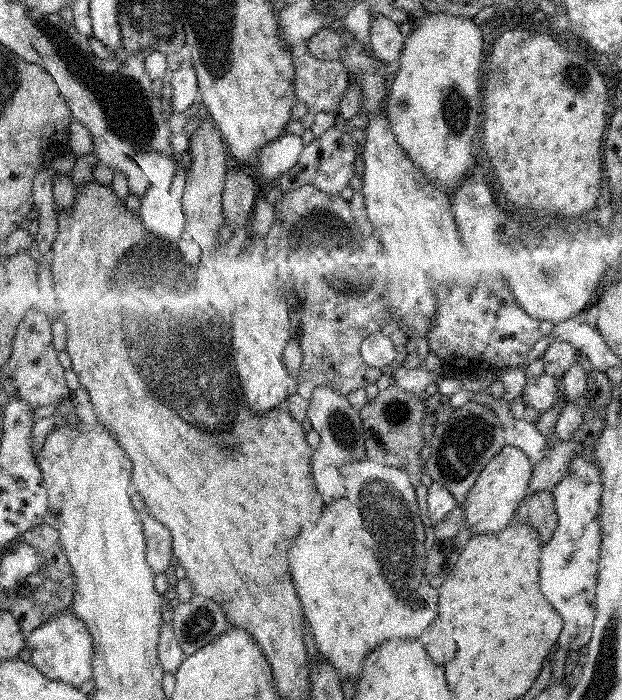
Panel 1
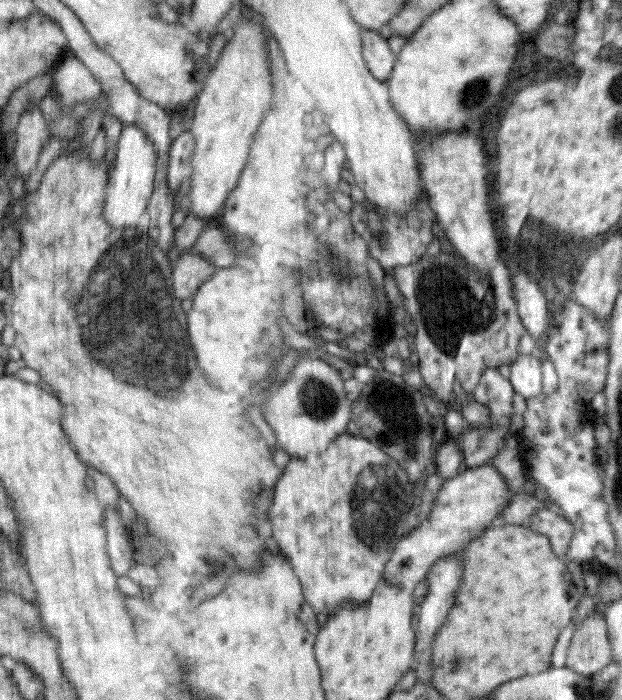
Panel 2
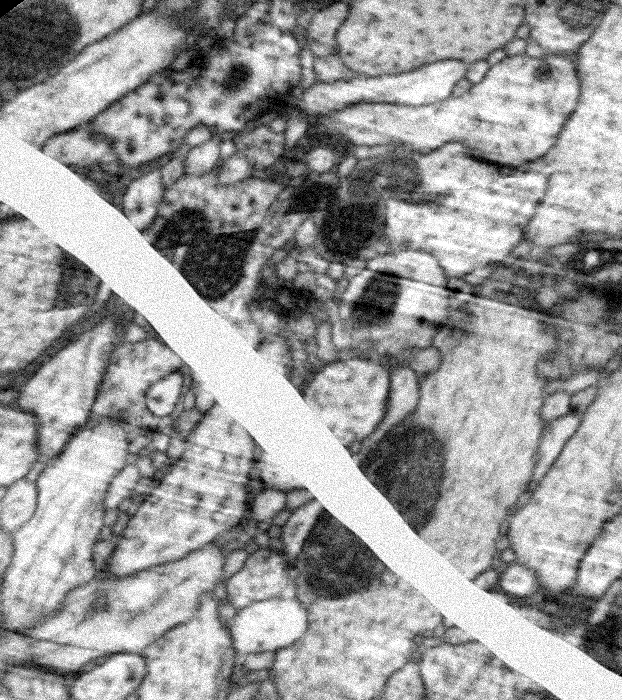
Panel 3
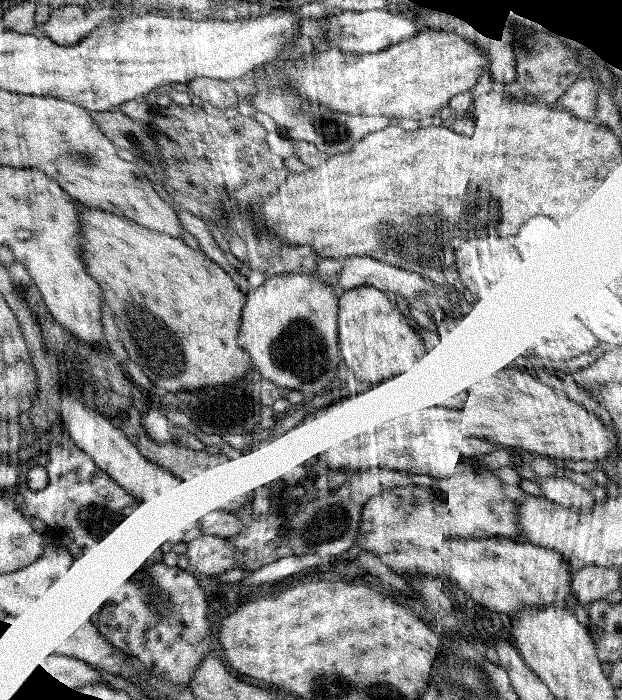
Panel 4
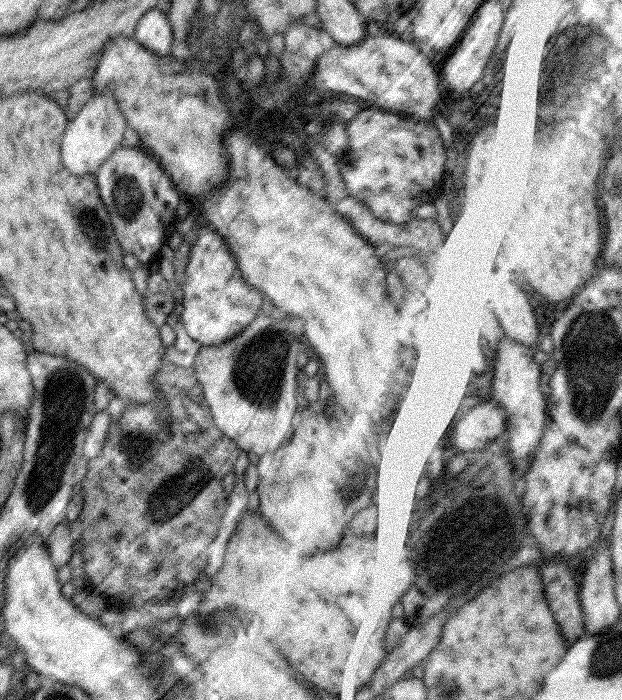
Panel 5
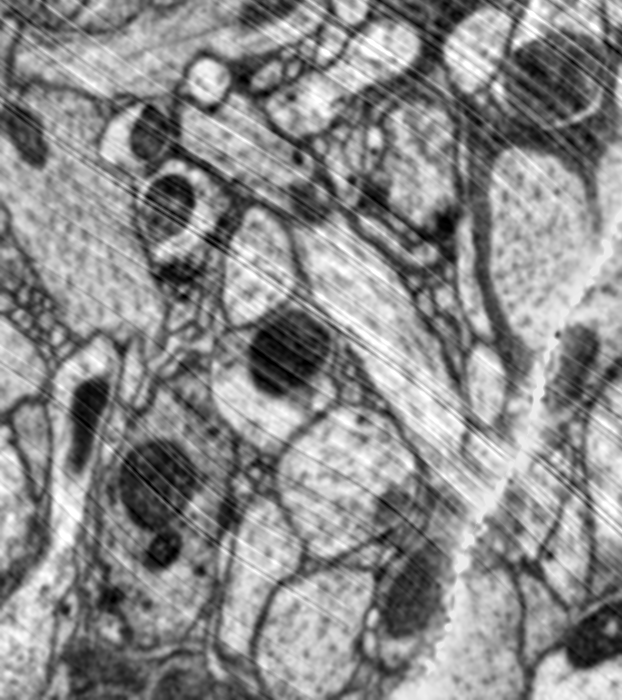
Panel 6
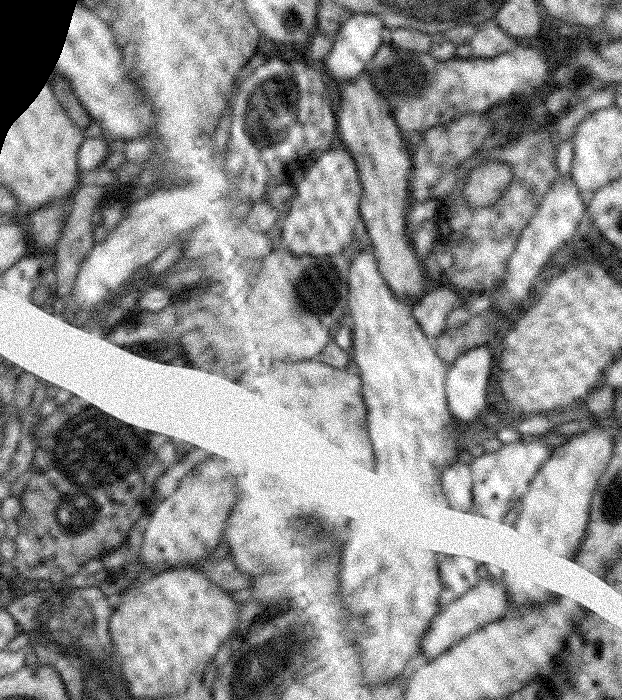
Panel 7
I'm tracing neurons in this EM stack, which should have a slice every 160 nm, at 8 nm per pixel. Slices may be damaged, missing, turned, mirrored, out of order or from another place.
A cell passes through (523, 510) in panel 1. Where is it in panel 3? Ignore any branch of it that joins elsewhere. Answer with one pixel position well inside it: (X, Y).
(320, 38)

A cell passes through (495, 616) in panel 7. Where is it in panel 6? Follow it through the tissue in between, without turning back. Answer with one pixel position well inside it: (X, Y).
(566, 565)

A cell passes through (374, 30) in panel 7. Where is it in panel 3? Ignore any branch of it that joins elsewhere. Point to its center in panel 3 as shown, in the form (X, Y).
(112, 680)

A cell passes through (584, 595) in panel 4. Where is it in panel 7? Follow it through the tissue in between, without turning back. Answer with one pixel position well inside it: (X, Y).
(519, 18)

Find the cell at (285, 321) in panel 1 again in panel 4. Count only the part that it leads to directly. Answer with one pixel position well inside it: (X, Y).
(372, 336)

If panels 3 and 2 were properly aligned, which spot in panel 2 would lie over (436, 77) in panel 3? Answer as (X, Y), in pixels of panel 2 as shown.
(440, 586)

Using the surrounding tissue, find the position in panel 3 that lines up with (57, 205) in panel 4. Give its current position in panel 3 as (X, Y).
(504, 164)

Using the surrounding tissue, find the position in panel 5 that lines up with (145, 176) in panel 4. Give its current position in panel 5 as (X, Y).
(213, 573)

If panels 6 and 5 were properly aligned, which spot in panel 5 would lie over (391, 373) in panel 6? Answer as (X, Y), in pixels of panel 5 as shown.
(343, 360)

